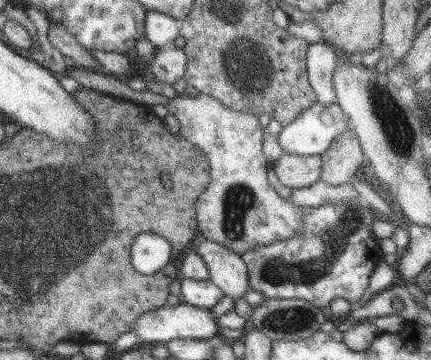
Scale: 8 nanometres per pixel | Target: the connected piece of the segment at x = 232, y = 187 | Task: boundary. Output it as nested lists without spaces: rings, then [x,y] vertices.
[[[203,93],[194,97],[174,95],[165,106],[179,123],[178,134],[202,151],[209,164],[208,186],[195,201],[196,222],[204,238],[219,243],[240,256],[245,251],[300,234],[300,208],[279,197],[266,179],[271,164],[261,151],[264,129],[259,126],[256,115],[232,111],[230,107],[224,107],[217,99]]]

